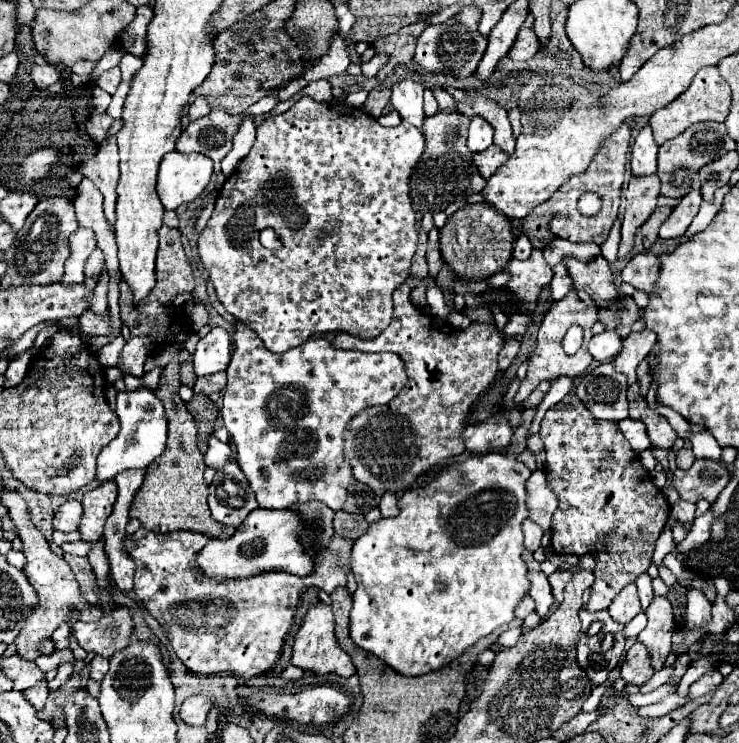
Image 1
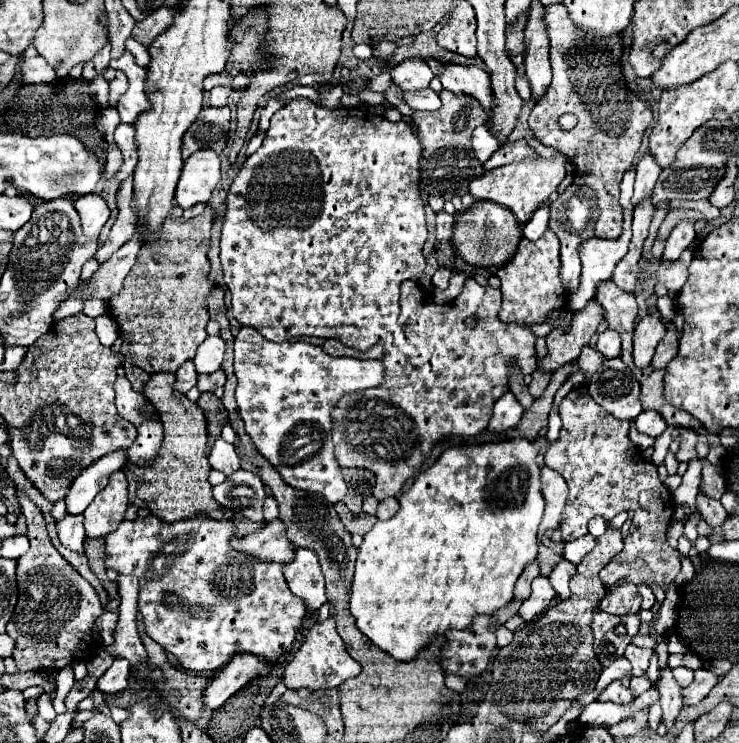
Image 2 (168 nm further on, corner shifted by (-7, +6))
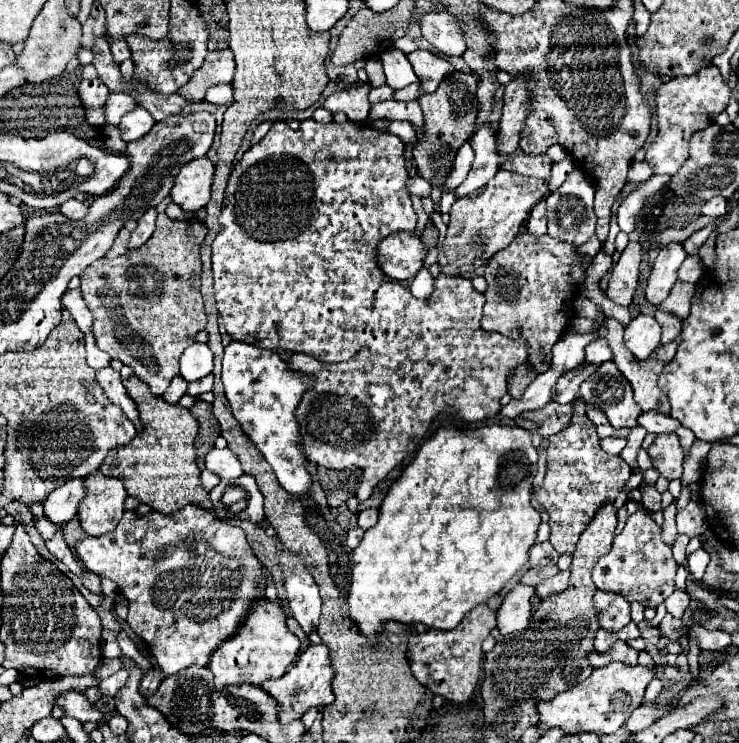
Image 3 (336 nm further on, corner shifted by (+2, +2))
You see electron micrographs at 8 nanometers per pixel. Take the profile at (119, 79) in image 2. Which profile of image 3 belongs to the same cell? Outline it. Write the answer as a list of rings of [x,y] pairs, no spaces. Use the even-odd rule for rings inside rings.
[[[109,93],[105,101],[105,121],[111,125],[119,125],[123,113],[135,107],[135,101],[125,93]]]

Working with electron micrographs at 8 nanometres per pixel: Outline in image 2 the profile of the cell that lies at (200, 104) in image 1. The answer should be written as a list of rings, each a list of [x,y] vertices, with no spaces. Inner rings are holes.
[[[216,85],[212,91],[210,91],[210,105],[212,107],[224,107],[226,101],[228,101],[228,95],[232,93],[230,87],[224,87],[224,85]]]

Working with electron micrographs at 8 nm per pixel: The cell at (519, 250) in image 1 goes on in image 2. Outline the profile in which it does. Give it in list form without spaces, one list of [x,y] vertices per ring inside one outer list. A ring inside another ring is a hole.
[[[542,205],[534,213],[534,217],[524,225],[524,229],[522,229],[524,231],[524,237],[530,239],[530,241],[540,239],[546,233],[546,229],[548,229],[548,219],[550,219],[550,209],[546,205]]]

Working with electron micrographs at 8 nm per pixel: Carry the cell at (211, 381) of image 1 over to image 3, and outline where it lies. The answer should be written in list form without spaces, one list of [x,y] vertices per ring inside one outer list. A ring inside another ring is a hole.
[[[209,373],[207,377],[203,377],[203,379],[199,379],[199,381],[189,383],[187,393],[189,393],[189,395],[193,395],[193,397],[199,397],[201,393],[207,393],[207,391],[211,391],[211,389],[213,389],[213,375]]]

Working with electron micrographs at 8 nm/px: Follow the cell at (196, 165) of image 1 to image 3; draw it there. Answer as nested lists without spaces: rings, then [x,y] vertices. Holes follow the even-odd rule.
[[[207,157],[185,163],[171,189],[173,203],[177,203],[183,211],[199,211],[205,207],[211,197],[213,171],[215,167]]]

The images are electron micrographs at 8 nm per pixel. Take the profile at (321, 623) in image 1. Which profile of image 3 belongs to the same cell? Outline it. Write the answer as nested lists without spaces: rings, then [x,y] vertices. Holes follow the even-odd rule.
[[[319,643],[319,645],[309,645],[295,661],[295,667],[291,667],[279,679],[265,681],[261,685],[261,689],[265,689],[269,695],[273,695],[277,699],[277,703],[281,705],[281,723],[287,723],[287,721],[299,719],[311,707],[329,705],[335,699],[331,681],[333,681],[333,665],[331,665],[329,647],[325,643]]]

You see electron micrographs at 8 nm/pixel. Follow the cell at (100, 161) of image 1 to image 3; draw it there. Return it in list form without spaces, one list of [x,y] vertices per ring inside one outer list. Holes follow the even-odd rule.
[[[127,221],[127,223],[121,227],[121,231],[117,233],[117,237],[115,237],[111,249],[105,253],[105,259],[119,257],[119,255],[123,255],[123,253],[127,251],[127,239],[129,239],[129,233],[131,233],[133,229],[135,229],[135,221]]]

